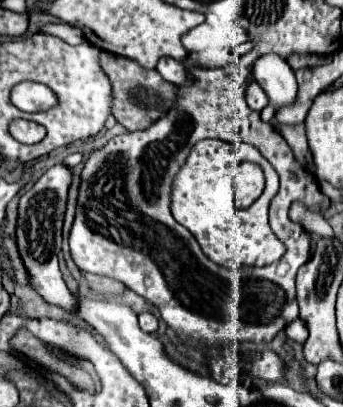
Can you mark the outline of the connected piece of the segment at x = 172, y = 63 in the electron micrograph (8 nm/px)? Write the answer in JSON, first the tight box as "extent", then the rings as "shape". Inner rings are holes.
{"extent":[156,57,190,85],"shape":[[[162,57],[162,59],[158,61],[156,69],[158,69],[158,73],[160,73],[166,81],[176,83],[176,85],[178,85],[178,81],[188,81],[188,77],[190,77],[188,71],[184,71],[182,63],[178,63],[176,59],[170,59],[170,57]]]}

